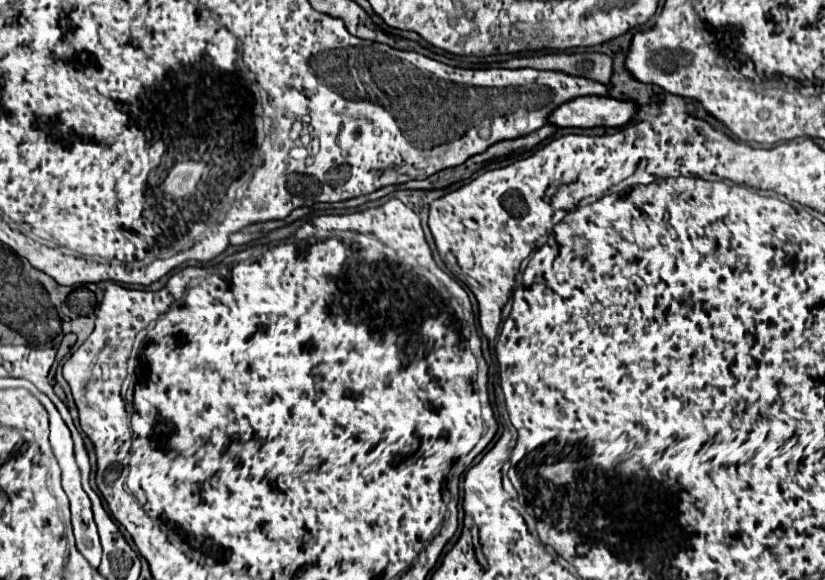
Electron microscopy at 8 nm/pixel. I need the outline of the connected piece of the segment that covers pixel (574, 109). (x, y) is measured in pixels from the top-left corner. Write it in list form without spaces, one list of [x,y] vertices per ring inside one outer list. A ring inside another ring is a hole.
[[[582,96],[558,106],[550,114],[550,124],[560,128],[624,126],[634,116],[632,102],[618,102],[610,96]]]

